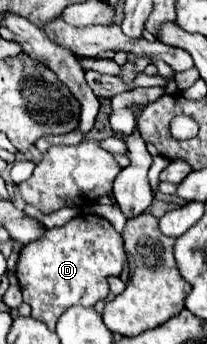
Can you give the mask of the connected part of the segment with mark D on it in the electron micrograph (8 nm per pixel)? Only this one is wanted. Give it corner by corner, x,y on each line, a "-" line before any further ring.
76,216
62,228
52,228
38,242
22,248
16,266
24,302
32,308
32,318
56,328
60,314
70,306
94,306
108,296
108,276
118,276
124,266
124,246
114,226
100,216

